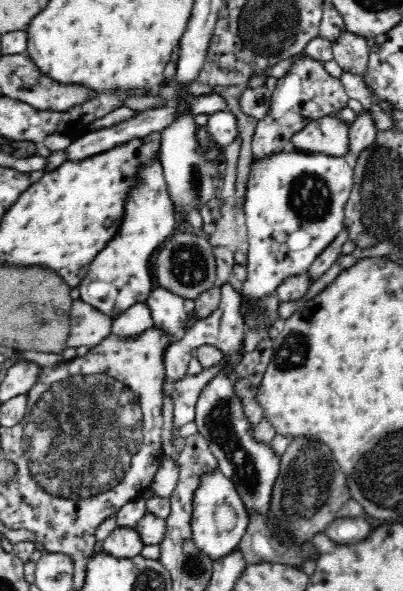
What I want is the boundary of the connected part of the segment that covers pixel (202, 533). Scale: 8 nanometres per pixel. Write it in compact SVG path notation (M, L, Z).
M216 471L204 479L194 497L193 514L191 517L191 534L195 546L210 561L220 561L239 551L242 537L246 535L250 514L248 506L240 498L238 487L232 479Z

